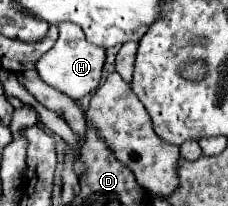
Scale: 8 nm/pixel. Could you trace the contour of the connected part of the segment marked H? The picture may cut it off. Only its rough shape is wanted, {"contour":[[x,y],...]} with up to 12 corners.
{"contour":[[60,23],[54,51],[36,71],[78,101],[96,91],[106,49],[86,41],[74,23]]}

